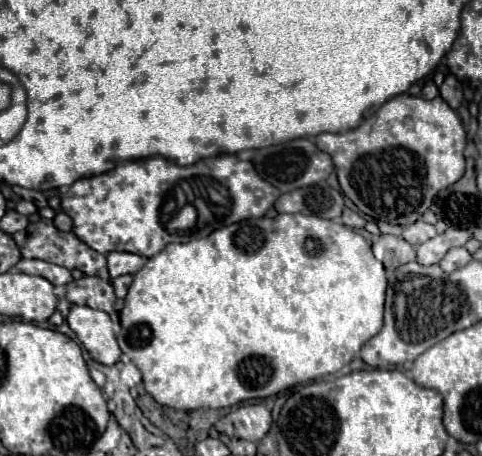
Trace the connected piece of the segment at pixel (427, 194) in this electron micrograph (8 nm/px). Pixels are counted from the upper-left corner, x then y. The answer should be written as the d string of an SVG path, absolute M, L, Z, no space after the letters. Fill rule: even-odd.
M402 93L386 101L360 127L346 133L320 133L314 137L318 149L324 149L334 161L342 193L366 215L392 225L412 225L432 205L438 191L450 187L464 175L466 131L454 109L442 99L422 99Z

